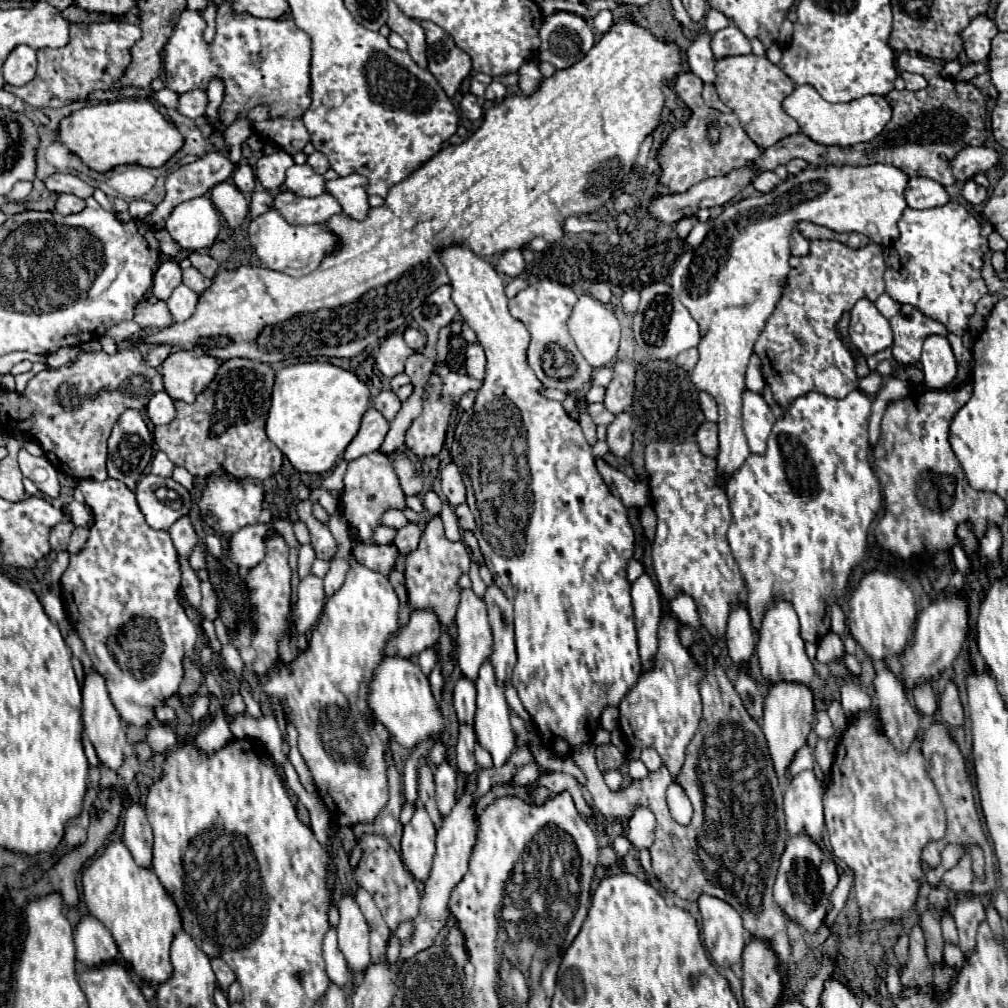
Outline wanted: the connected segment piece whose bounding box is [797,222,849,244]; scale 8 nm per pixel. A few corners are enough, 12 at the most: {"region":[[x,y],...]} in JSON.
{"region":[[811,222],[797,228],[807,240],[839,240],[847,244],[849,234],[837,234]]}

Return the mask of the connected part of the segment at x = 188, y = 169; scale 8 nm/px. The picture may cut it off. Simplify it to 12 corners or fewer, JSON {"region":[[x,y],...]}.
{"region":[[225,152],[171,172],[167,194],[143,222],[165,228],[179,202],[205,196],[235,166]]}

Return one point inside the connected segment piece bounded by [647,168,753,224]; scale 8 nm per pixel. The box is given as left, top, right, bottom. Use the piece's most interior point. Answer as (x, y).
(712, 192)

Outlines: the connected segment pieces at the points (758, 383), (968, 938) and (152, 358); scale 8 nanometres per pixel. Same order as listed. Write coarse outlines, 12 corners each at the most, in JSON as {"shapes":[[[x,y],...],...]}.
{"shapes":[[[753,352],[745,382],[749,390],[763,390],[761,358]],[[971,896],[953,914],[963,956],[975,952],[985,908]],[[153,346],[143,362],[161,366],[175,352],[173,346]]]}

